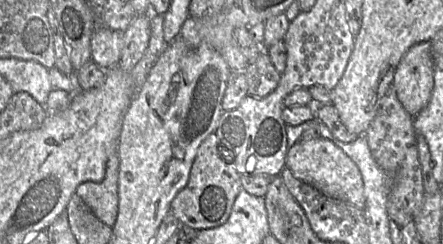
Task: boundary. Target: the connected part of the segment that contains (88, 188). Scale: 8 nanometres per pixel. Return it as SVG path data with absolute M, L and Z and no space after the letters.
M118 152L112 153L106 163L105 177L101 182L86 181L75 190L96 217L109 227L113 227L118 215Z

